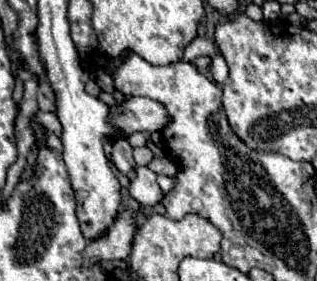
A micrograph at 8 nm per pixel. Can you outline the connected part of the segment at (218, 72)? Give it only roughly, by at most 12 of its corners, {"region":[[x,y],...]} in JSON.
{"region":[[220,53],[212,57],[210,71],[218,85],[228,77],[228,65]]}

